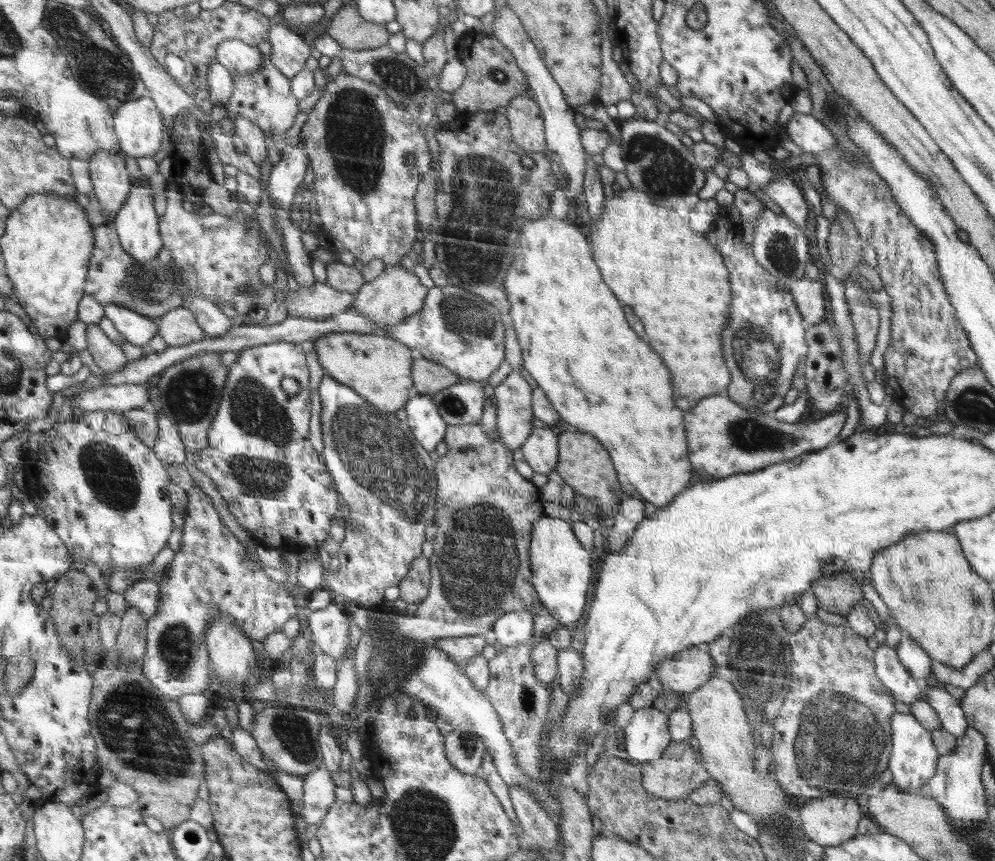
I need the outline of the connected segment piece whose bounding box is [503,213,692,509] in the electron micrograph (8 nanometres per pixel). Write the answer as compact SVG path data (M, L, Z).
M548 213L546 217L528 221L526 226L523 226L519 238L518 242L520 244L515 247L516 262L513 262L510 270L507 271L503 288L506 289L508 300L511 301L509 314L513 320L516 336L522 345L524 368L528 370L530 376L536 380L538 386L545 392L562 420L576 426L580 432L593 434L600 441L600 444L608 452L611 452L612 460L615 460L616 470L628 478L630 486L638 490L638 494L642 496L645 502L654 504L658 509L667 507L676 495L690 486L690 480L692 480L691 460L688 460L688 442L686 442L686 432L684 432L684 424L682 424L684 418L682 418L682 410L678 410L674 406L674 400L672 400L672 380L670 380L668 368L664 366L662 358L646 342L642 342L636 336L636 332L630 328L630 324L626 322L626 316L622 312L622 306L616 300L611 287L602 282L600 270L594 262L593 248L588 246L586 238L572 224L562 222L562 219L552 217Z

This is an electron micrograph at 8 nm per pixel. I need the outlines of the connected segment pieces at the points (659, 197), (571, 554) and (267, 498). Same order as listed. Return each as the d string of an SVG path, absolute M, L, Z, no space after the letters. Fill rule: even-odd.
M632 119L619 122L622 132L622 160L624 174L632 188L645 192L654 204L675 211L686 194L697 194L704 186L705 173L695 164L690 148L684 146L675 134L653 120Z
M545 516L535 523L531 532L531 562L535 578L534 590L548 609L548 613L558 620L562 627L582 618L586 608L586 594L592 580L592 560L590 552L582 547L574 534L570 522L561 518Z
M279 340L278 342L271 342L268 344L260 344L240 351L237 361L231 367L231 373L224 391L224 398L214 419L211 431L209 432L209 448L198 451L195 455L195 465L207 476L209 476L217 486L217 490L223 495L223 498L228 502L229 510L238 520L240 526L243 526L250 532L253 538L259 543L263 543L265 547L280 550L280 546L298 546L301 544L304 548L315 547L318 542L328 538L328 528L332 524L332 518L338 510L338 493L337 488L334 488L335 481L328 472L325 464L322 464L320 456L316 454L316 450L310 444L310 432L308 432L308 422L310 422L310 372L306 366L307 346L303 344L294 344ZM282 378L295 378L300 384L298 394L288 396L281 388L280 383Z

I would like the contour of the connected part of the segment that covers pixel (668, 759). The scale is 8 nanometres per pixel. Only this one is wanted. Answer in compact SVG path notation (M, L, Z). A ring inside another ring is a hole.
M688 740L673 742L659 759L642 762L638 766L642 768L643 787L646 791L666 800L686 797L710 779L710 773L702 763L701 754L692 749Z

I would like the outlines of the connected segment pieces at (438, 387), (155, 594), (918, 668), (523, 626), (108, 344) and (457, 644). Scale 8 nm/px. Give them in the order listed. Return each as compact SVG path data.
M419 356L412 363L411 377L417 394L432 395L462 381L454 371Z
M142 580L134 584L128 592L125 593L127 607L135 607L143 610L146 619L152 619L158 614L159 606L163 603L164 593L162 593L161 580Z
M902 639L897 646L897 655L912 678L922 683L930 675L934 662L915 640Z
M524 611L508 612L491 629L504 647L514 646L533 637L534 619Z
M98 324L86 325L88 349L99 368L105 372L120 372L126 368L130 361L120 345L113 342Z
M482 635L435 639L433 644L434 648L447 652L448 656L463 668L484 650L484 646L486 646L486 642Z

